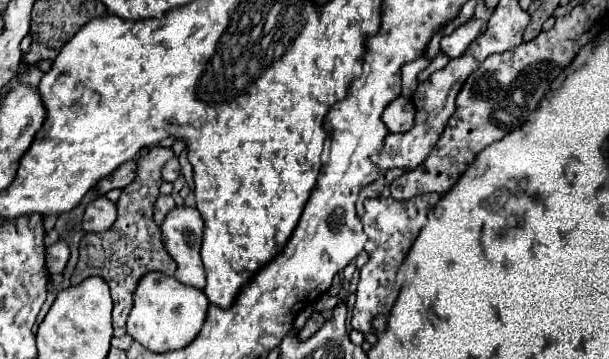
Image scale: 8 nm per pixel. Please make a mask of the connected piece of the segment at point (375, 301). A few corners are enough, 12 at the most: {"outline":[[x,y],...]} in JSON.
{"outline":[[439,194],[365,200],[367,264],[351,326],[371,332]]}

